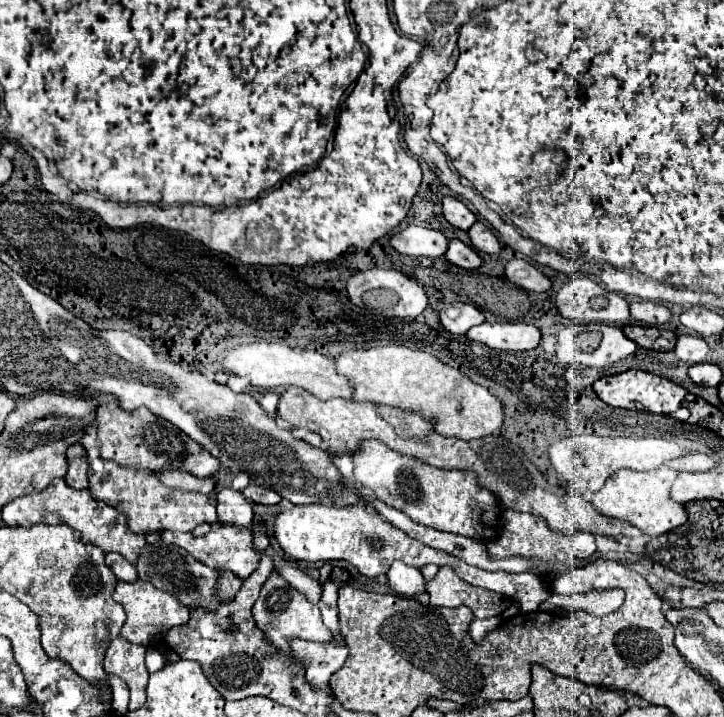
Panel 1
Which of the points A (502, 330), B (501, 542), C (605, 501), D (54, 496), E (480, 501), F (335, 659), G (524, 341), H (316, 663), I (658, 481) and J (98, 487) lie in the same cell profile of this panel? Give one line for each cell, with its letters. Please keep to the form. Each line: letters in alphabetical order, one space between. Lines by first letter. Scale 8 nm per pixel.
A G
B
C I
D
E
F H
J

